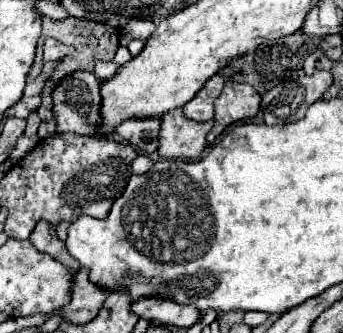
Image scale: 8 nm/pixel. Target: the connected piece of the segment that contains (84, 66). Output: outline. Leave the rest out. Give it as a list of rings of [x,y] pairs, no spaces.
[[[42,18],[44,20],[44,30],[42,30],[42,36],[40,36],[40,42],[38,42],[38,48],[36,48],[36,62],[32,66],[32,72],[30,76],[38,76],[40,70],[42,70],[42,44],[46,38],[56,38],[58,42],[62,44],[72,44],[76,48],[74,54],[66,56],[64,60],[60,60],[56,64],[56,70],[51,78],[49,78],[43,88],[42,92],[42,102],[40,108],[37,111],[37,114],[41,121],[49,120],[52,117],[52,99],[51,93],[56,85],[63,79],[68,76],[68,74],[74,74],[74,72],[80,72],[80,70],[86,70],[86,72],[94,72],[94,62],[96,60],[104,60],[104,62],[110,62],[120,46],[120,32],[108,24],[102,24],[102,22],[90,22],[90,20],[80,20],[80,18],[68,18],[68,20],[62,20],[62,22],[56,22],[52,18]]]

